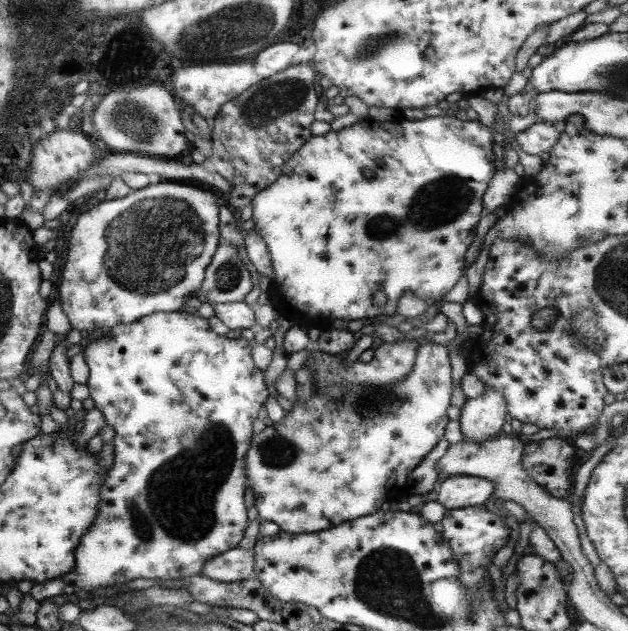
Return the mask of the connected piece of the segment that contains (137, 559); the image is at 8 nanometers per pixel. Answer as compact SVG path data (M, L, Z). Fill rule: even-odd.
M181 311L170 313L156 312L128 325L118 324L102 331L95 340L88 339L84 342L83 358L88 368L86 387L88 397L94 401L94 408L98 409L104 417L105 424L112 427L114 436L111 440L114 457L112 467L107 470L106 477L100 487L100 503L96 509L96 517L86 529L86 535L80 537L78 547L74 549L73 570L76 579L74 585L42 585L35 583L28 595L40 603L48 598L48 591L52 595L64 596L70 593L72 587L90 591L96 587L110 587L125 584L133 579L181 579L201 573L206 561L210 561L215 555L220 555L228 549L234 549L240 543L244 530L248 525L247 509L244 507L244 491L247 489L246 461L244 457L250 449L251 440L254 437L251 425L256 417L256 411L263 406L268 397L266 386L262 382L262 372L254 365L251 358L250 341L244 338L226 338L217 335L208 326L206 318L198 314L188 314ZM190 431L196 437L196 443L192 447L186 447L180 443L180 435Z

